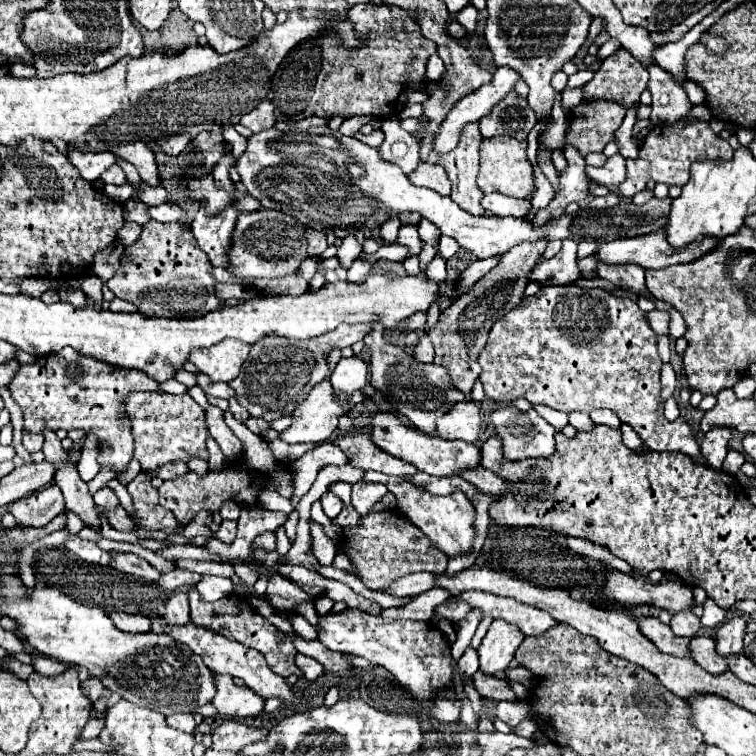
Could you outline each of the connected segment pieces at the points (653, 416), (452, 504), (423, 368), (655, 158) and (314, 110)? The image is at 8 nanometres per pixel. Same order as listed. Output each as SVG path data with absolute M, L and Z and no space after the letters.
M578 285L542 287L536 295L522 299L518 307L494 323L488 343L480 353L480 381L490 399L510 403L524 397L532 405L548 405L556 411L572 413L594 409L610 409L622 423L628 423L642 443L654 451L680 451L692 459L700 459L700 445L694 439L690 423L680 415L668 421L660 411L660 367L662 359L656 349L658 335L650 329L648 317L640 307L602 289Z
M366 471L363 479L370 482L385 483L388 491L392 491L398 499L398 509L416 525L422 529L422 533L438 545L440 551L444 551L448 557L454 555L462 555L468 553L472 549L474 543L474 519L476 519L476 511L474 505L470 503L470 499L456 489L450 495L432 495L426 487L414 485L410 479L406 477L388 476L376 471Z
M374 323L374 331L366 335L364 339L366 347L372 351L372 385L384 395L384 399L410 423L414 423L416 429L422 433L434 433L436 431L436 419L442 417L454 403L466 401L466 395L460 393L448 377L448 371L442 367L430 363L422 365L412 355L402 351L402 347L396 347L384 339L384 327L380 323Z
M678 121L674 125L656 125L640 145L640 157L636 161L632 159L626 161L628 175L618 191L622 197L634 197L638 191L646 187L648 179L654 179L656 183L682 187L690 179L690 165L694 161L732 159L732 153L734 149L728 145L728 141L712 133L706 121L692 121L692 123Z
M356 5L348 11L348 17L356 23L356 31L370 33L370 41L360 47L360 49L342 49L336 39L332 37L322 37L322 39L310 39L302 45L298 45L290 55L282 61L282 67L278 67L268 101L274 103L276 107L276 117L280 115L284 119L304 119L308 115L318 115L318 117L334 117L334 115L372 115L376 119L386 119L390 115L400 113L402 103L408 95L408 91L420 89L424 75L426 75L426 61L432 53L436 53L436 43L426 41L422 37L420 27L408 17L408 13L400 7L394 5Z

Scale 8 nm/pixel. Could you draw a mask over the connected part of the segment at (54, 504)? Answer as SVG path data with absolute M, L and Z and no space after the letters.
M50 485L42 491L32 493L26 499L18 499L18 501L10 503L10 511L14 513L16 521L20 521L28 527L44 527L56 515L64 513L62 491L58 491L58 487L54 487L54 485Z

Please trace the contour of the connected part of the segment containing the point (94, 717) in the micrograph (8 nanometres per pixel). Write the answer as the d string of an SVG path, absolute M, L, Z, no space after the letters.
M92 711L92 715L90 715L90 719L88 719L88 723L86 723L86 727L84 727L80 739L92 739L92 737L98 737L100 731L102 731L102 727L104 727L104 713Z

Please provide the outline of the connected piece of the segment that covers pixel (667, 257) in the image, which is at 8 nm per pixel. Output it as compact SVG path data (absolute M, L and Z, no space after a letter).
M654 231L632 239L616 239L598 247L596 259L606 263L638 263L644 269L662 269L676 263L690 263L700 259L718 247L720 239L706 239L698 247L686 247L686 251L674 251L666 243L666 231Z

